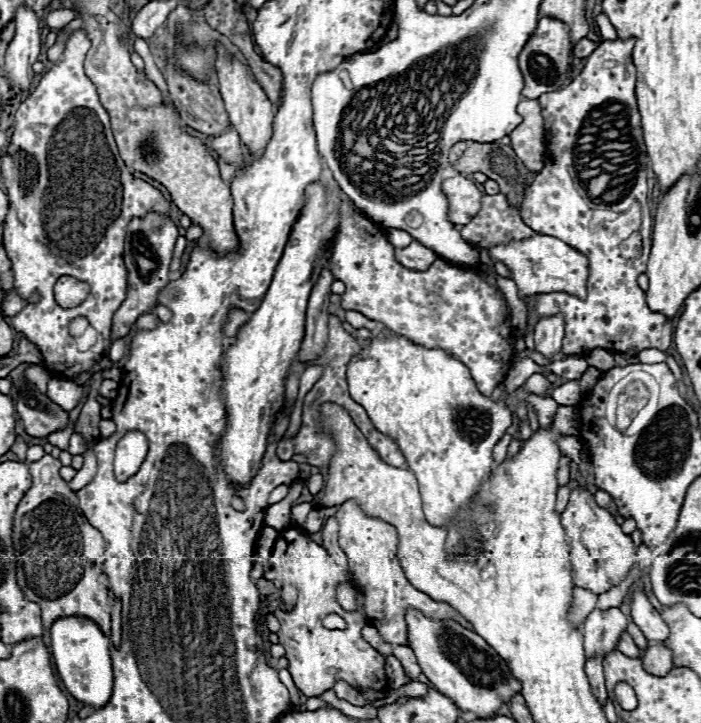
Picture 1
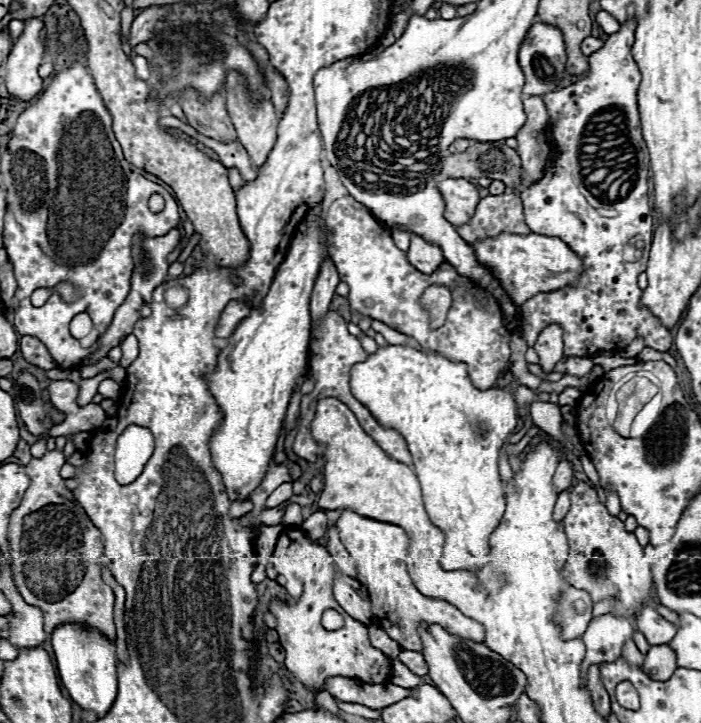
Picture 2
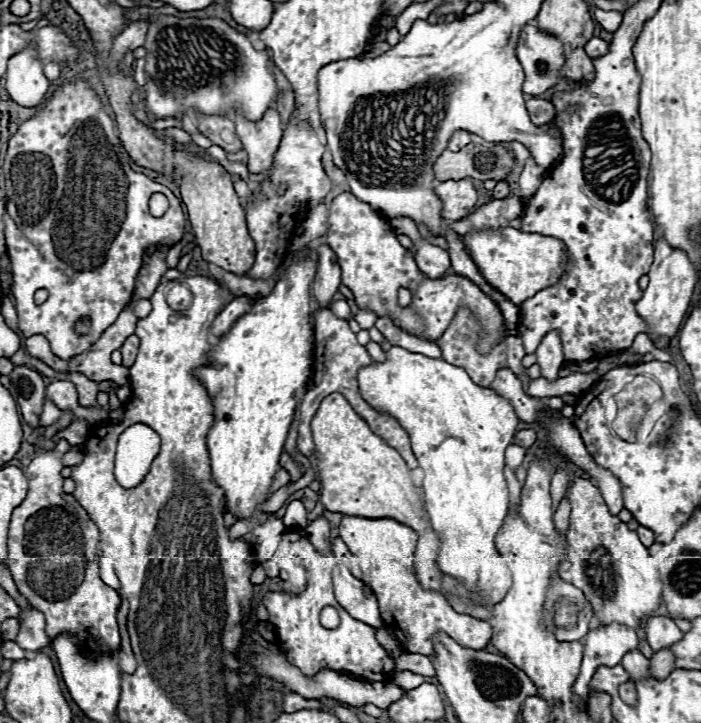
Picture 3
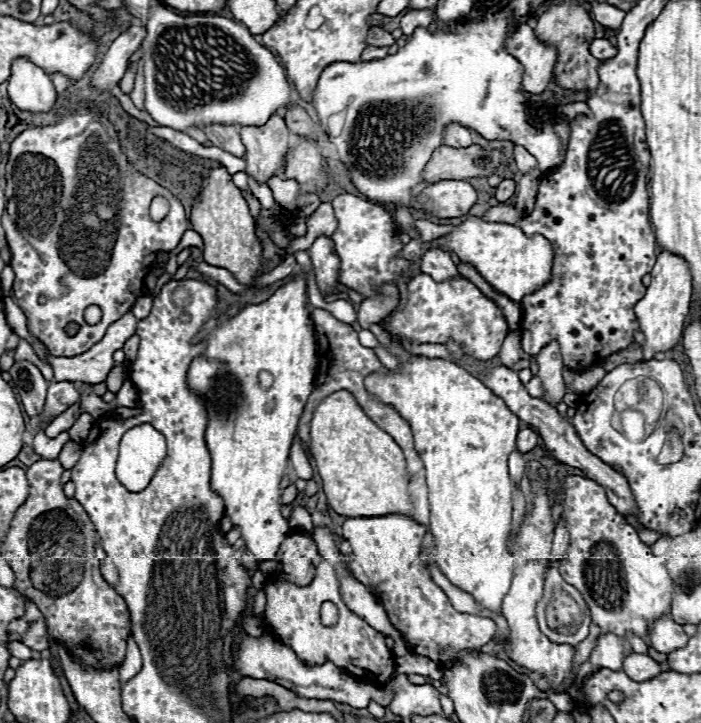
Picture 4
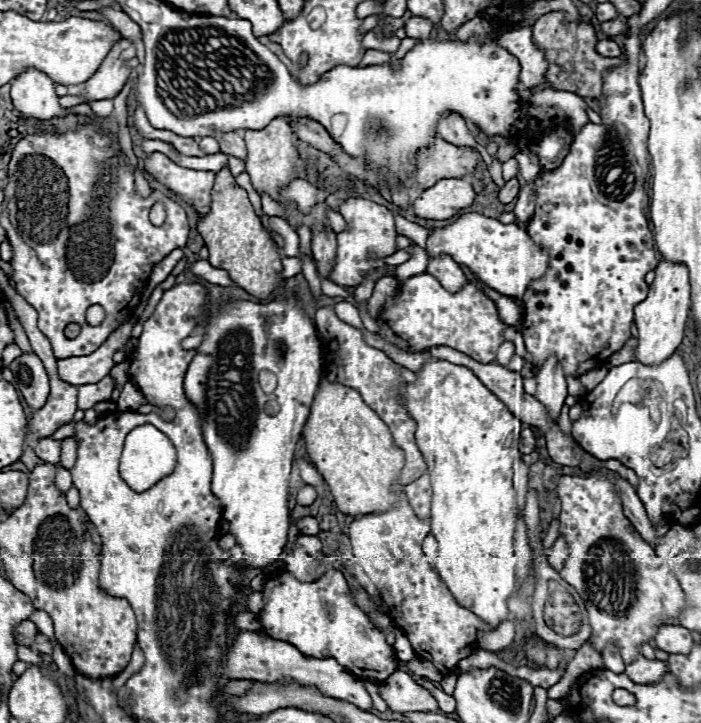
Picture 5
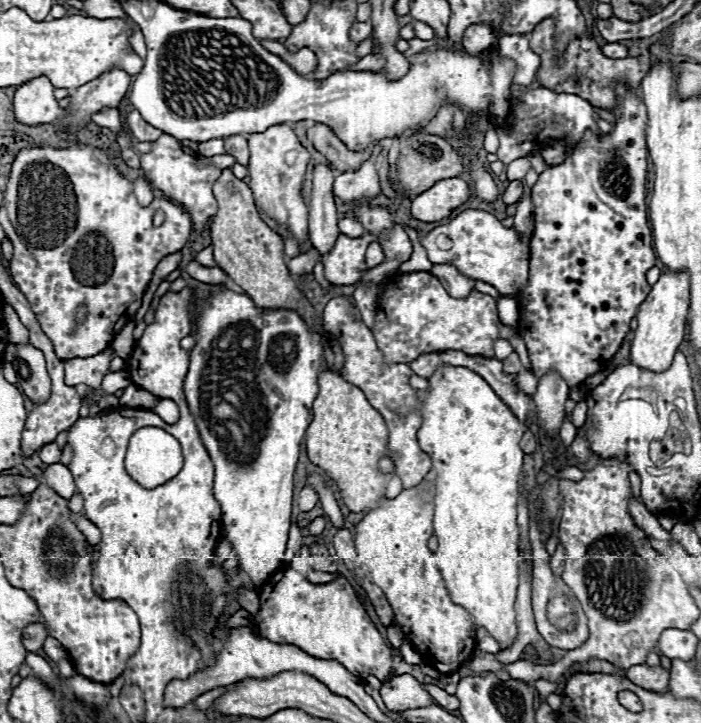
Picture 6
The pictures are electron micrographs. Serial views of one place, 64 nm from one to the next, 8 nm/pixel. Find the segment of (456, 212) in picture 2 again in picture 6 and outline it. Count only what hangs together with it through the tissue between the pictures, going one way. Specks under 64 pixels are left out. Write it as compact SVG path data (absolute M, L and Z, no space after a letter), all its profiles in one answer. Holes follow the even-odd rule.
M446 178L422 192L412 202L412 216L422 222L436 222L448 218L452 210L468 202L472 196L470 186L462 178Z

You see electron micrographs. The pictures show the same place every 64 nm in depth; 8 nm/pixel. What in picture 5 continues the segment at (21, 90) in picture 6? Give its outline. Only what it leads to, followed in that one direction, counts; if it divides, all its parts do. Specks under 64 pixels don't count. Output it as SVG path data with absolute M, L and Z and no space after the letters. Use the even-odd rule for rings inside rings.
M26 68L12 80L10 98L16 110L26 118L48 120L64 114L58 104L60 96L54 92L54 82L34 68Z

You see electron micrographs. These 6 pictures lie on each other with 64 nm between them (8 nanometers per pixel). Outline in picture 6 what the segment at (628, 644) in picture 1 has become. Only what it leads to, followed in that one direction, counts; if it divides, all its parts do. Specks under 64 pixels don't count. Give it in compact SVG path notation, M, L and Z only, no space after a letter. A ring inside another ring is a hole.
M638 664L626 670L626 676L648 690L662 692L668 686L668 670L664 666L648 666L648 664Z

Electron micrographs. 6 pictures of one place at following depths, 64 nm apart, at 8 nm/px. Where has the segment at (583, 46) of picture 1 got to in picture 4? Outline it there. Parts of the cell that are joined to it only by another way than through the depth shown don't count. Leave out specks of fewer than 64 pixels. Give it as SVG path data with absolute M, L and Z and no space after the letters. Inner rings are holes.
M594 38L590 44L590 54L598 60L604 60L604 58L612 58L616 54L616 48L606 38Z

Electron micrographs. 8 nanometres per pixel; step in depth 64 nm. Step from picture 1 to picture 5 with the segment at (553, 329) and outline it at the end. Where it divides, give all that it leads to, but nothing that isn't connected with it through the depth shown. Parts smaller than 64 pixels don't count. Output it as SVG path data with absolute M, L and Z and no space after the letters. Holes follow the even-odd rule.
M554 356L542 362L542 366L536 372L536 380L538 380L538 392L534 396L546 406L552 418L558 418L568 392L566 392L566 380L564 380L562 366L558 364Z

